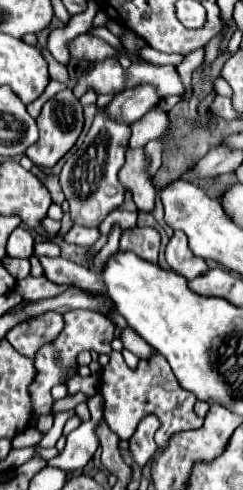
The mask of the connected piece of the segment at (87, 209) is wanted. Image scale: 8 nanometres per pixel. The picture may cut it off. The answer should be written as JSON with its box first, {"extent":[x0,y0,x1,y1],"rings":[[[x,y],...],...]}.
{"extent":[60,108,130,228],"rings":[[[100,108],[82,146],[70,158],[66,158],[60,172],[60,186],[70,204],[72,224],[96,228],[112,210],[122,206],[126,190],[118,180],[118,172],[124,166],[124,146],[128,144],[128,138],[130,126],[108,120],[104,116],[104,108]]]}

